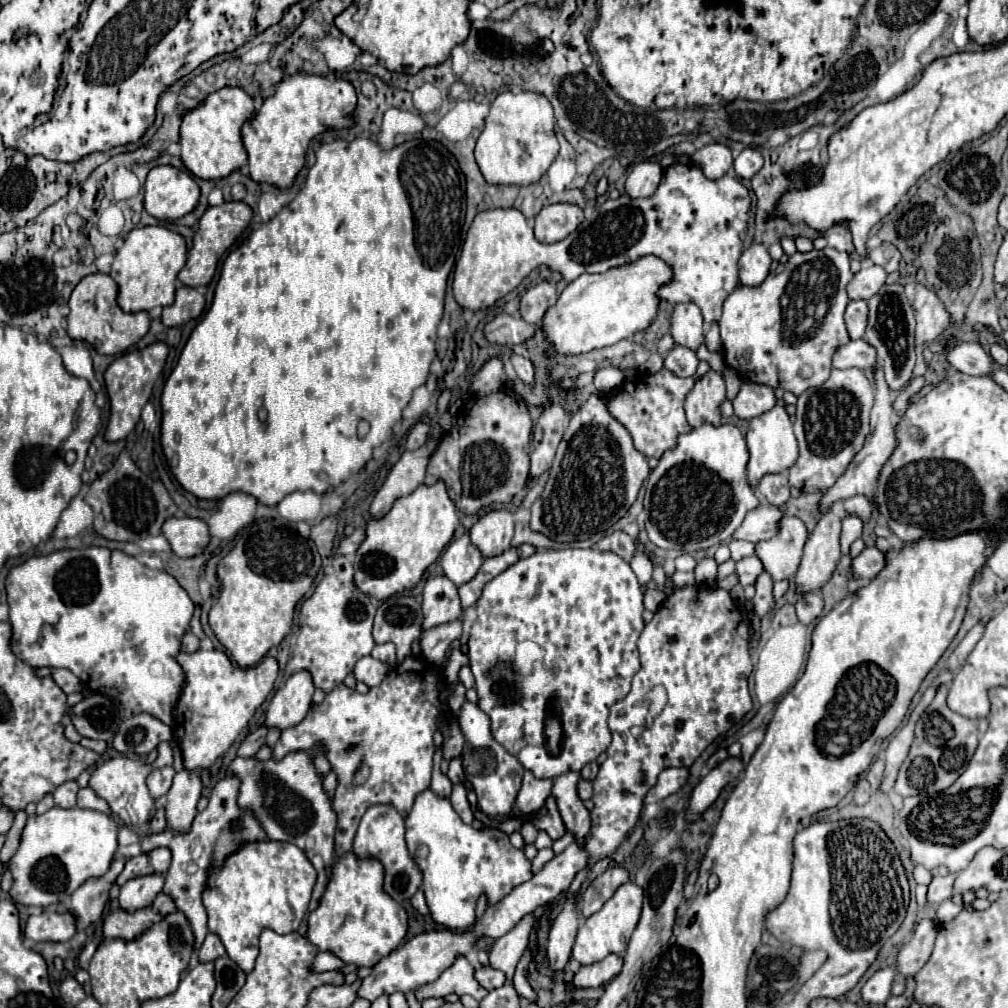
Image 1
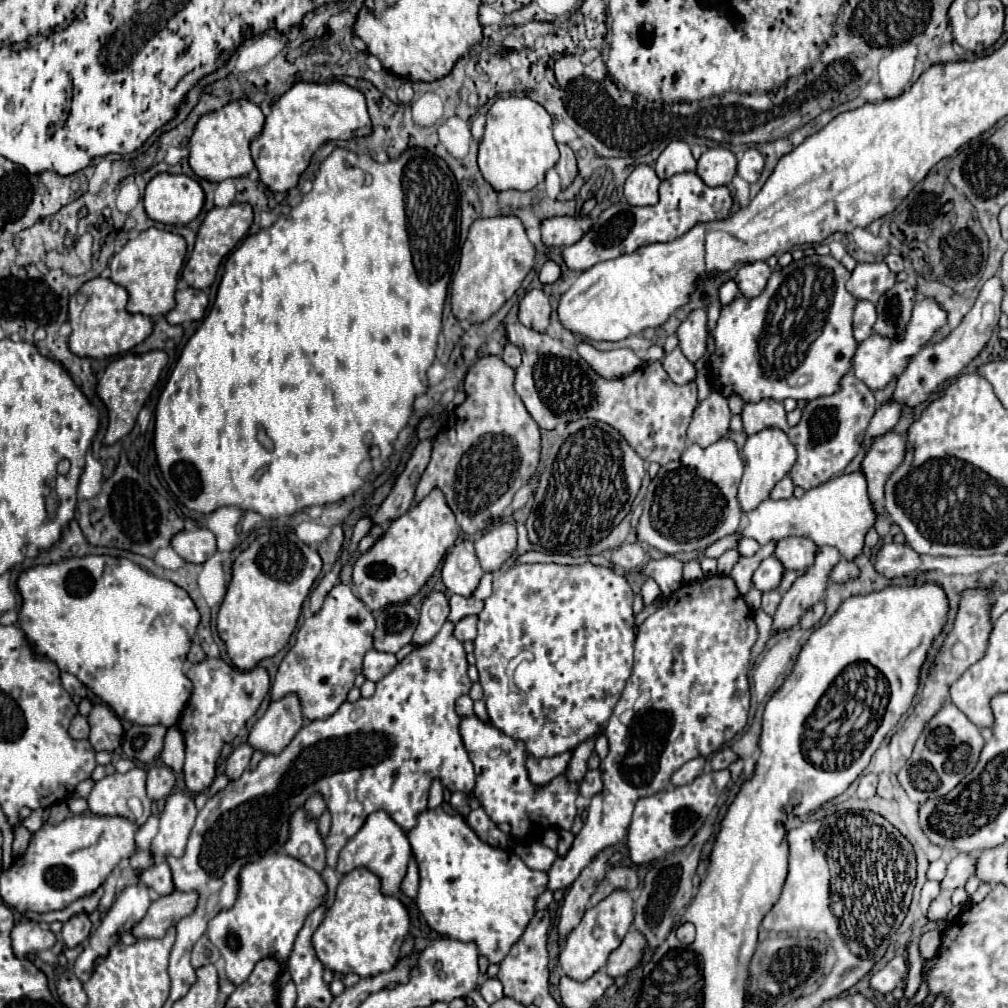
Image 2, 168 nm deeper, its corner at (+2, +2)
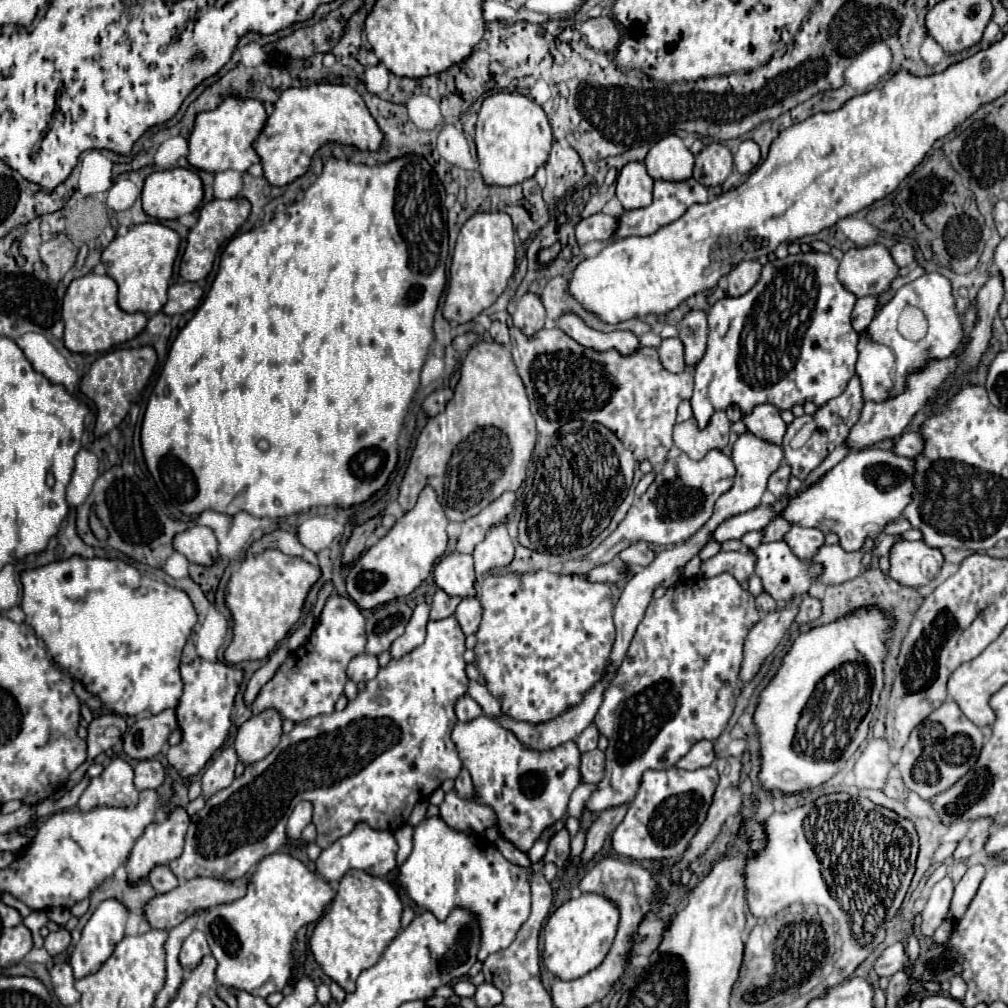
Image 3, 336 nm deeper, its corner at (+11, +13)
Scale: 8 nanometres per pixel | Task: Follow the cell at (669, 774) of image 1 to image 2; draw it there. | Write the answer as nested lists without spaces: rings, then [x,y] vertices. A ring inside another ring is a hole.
[[[695,758],[695,760],[689,760],[687,764],[683,764],[683,766],[671,776],[671,782],[673,782],[675,786],[689,784],[689,782],[695,780],[697,776],[701,776],[701,772],[705,770],[705,764],[707,764],[707,758]]]

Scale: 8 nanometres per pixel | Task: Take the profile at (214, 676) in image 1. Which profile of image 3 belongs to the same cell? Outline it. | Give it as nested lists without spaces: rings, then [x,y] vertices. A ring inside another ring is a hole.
[[[198,657],[188,665],[182,663],[180,675],[184,681],[184,693],[176,707],[176,717],[182,731],[182,741],[176,747],[170,747],[166,757],[182,777],[196,777],[228,735],[232,725],[230,713],[234,707],[234,697],[244,679],[244,671],[220,661],[206,661]]]

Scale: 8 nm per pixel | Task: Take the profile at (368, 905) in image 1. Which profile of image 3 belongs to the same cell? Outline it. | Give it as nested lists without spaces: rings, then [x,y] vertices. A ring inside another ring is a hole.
[[[350,869],[336,885],[336,895],[326,913],[316,921],[310,937],[314,959],[332,981],[340,983],[346,993],[350,993],[354,991],[358,975],[376,965],[384,949],[398,935],[400,917],[402,903],[388,881],[360,869]]]

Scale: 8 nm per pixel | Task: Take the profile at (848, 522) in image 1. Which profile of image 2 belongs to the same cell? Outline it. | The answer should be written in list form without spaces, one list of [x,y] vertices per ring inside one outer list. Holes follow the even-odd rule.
[[[859,470],[835,476],[829,482],[807,490],[801,498],[791,496],[787,500],[765,500],[759,508],[749,512],[747,518],[749,526],[741,530],[741,534],[755,538],[759,544],[787,536],[805,536],[817,546],[835,546],[843,558],[853,560],[863,552],[865,534],[875,526],[877,512],[867,494],[867,478]]]

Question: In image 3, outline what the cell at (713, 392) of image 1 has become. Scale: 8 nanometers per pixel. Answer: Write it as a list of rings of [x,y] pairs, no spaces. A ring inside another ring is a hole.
[[[716,411],[706,427],[698,427],[692,417],[674,425],[674,445],[690,459],[702,459],[710,449],[724,449],[730,435],[730,421],[724,411]]]

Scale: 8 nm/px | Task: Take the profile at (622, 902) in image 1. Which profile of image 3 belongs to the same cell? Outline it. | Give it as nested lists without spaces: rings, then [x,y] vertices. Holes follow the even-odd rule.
[[[582,893],[578,899],[568,899],[560,905],[544,927],[544,955],[542,961],[556,977],[570,981],[586,975],[602,963],[618,929],[618,905],[598,893]]]

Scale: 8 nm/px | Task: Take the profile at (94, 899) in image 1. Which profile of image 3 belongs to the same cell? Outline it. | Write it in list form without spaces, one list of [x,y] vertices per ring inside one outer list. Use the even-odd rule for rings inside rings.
[[[60,927],[58,931],[50,933],[50,935],[44,939],[44,947],[48,949],[50,955],[62,953],[68,945],[70,945],[70,931],[68,931],[66,927]]]

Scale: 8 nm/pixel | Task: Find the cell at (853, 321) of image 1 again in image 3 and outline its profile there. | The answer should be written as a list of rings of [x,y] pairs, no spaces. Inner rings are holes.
[[[860,297],[854,305],[854,311],[852,311],[852,327],[858,331],[858,333],[864,333],[866,327],[870,325],[870,321],[874,319],[876,315],[876,303],[878,299],[876,297]]]

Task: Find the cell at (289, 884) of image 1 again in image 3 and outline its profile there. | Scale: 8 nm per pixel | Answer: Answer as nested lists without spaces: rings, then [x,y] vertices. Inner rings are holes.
[[[288,853],[266,855],[254,869],[246,895],[204,913],[204,933],[218,961],[216,979],[226,987],[268,997],[282,991],[290,977],[290,951],[302,925],[314,923],[334,899],[334,889]]]

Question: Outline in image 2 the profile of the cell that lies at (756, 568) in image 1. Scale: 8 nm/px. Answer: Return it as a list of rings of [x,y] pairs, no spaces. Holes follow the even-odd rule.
[[[769,556],[765,558],[759,568],[755,570],[753,574],[753,586],[761,592],[769,592],[769,590],[779,590],[781,586],[781,578],[783,578],[783,564],[775,558],[775,556]]]

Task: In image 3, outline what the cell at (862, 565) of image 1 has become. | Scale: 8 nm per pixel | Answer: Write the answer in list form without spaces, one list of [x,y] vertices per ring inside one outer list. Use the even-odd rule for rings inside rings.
[[[896,541],[890,549],[890,571],[888,575],[894,577],[902,585],[910,587],[924,587],[928,585],[942,569],[942,553],[934,547],[928,547],[922,541]]]

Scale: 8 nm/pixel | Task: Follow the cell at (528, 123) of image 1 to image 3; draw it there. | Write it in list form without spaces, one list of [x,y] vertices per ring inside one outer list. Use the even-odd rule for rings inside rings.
[[[500,91],[482,101],[476,123],[476,151],[480,173],[486,185],[516,185],[532,177],[546,163],[552,145],[552,129],[540,105],[526,95]]]

